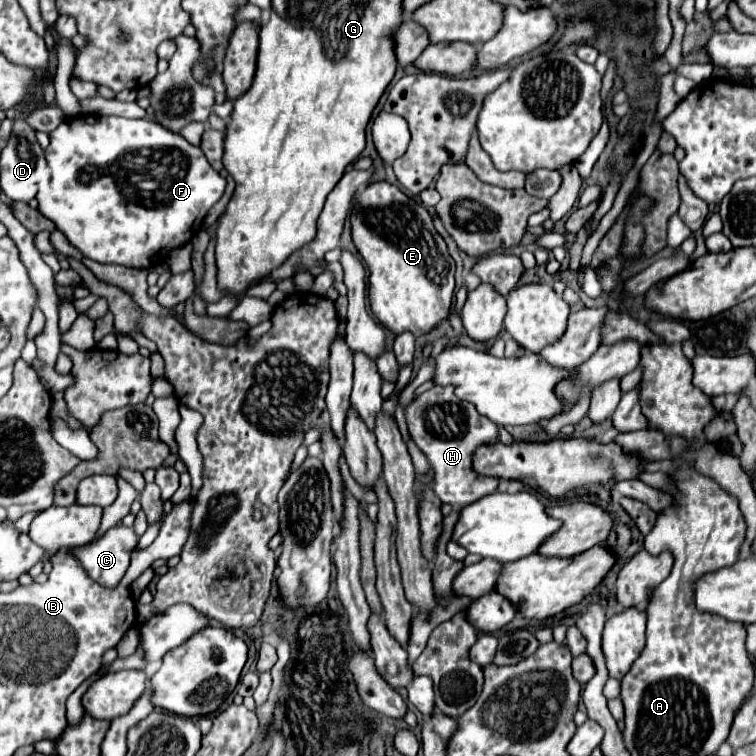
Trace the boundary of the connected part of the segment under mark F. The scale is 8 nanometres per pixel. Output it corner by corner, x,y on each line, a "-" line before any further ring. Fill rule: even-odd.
73,116
67,118
65,122
61,122
51,134
51,142
45,150
45,158
47,158
47,166
51,170
51,182
49,182
49,192
47,194
37,194
37,202
39,202
39,212
49,218
51,222
55,222
57,230
61,230
67,240
85,256
91,258
95,262
101,264
121,264
121,266
129,266
129,268
139,268
139,270
147,270
151,268
157,260
165,258
171,250
175,250
177,246
187,244
195,232
199,230
199,226
203,224
203,218
207,214
207,210
223,196
225,192
225,178
215,172
207,160
205,154
201,152
199,146
189,144
183,136
165,130
163,126
149,122
149,120
129,120
129,118
119,118
119,116
109,116
109,118
101,118
101,116

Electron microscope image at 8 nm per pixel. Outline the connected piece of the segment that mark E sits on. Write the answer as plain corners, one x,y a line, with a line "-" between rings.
381,180
355,194
349,220
353,244
369,270
369,304
381,326
393,330
395,334
409,330
415,336
421,336
429,332
437,322
447,318
455,288
455,262
447,252
445,240
437,234
431,214
421,204
405,196
397,186

